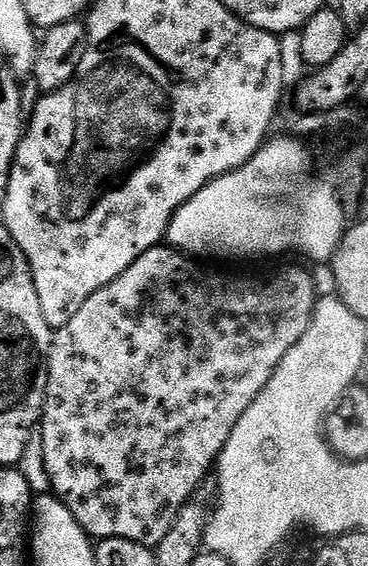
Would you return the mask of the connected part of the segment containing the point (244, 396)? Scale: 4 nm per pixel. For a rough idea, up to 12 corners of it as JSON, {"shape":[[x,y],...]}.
{"shape":[[167,244],[54,331],[51,490],[154,548],[315,282]]}

